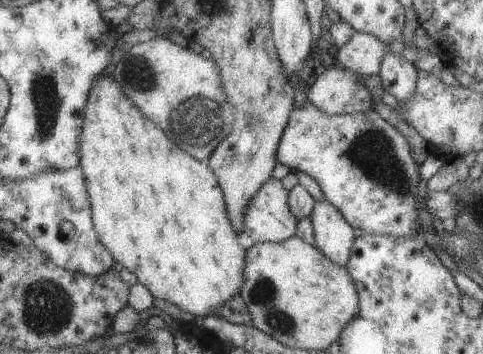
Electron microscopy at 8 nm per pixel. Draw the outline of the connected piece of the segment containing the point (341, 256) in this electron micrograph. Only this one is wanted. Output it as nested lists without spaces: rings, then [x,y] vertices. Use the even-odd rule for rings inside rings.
[[[326,199],[315,203],[309,219],[315,232],[315,247],[338,266],[347,268],[352,245],[357,239],[356,229]]]

